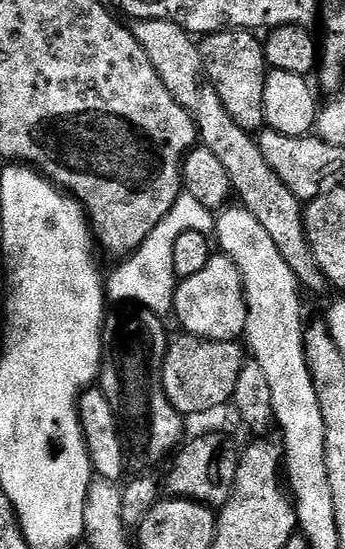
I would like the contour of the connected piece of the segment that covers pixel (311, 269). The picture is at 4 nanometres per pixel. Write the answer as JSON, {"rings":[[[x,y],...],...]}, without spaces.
{"rings":[[[137,20],[131,26],[134,39],[144,48],[144,51],[154,71],[158,71],[158,79],[170,91],[170,95],[186,112],[194,119],[199,144],[205,145],[214,155],[218,155],[218,163],[226,167],[226,175],[232,184],[233,194],[238,198],[239,204],[274,239],[274,247],[286,259],[290,271],[299,279],[301,286],[312,293],[329,292],[328,281],[322,275],[312,252],[308,247],[308,236],[304,226],[305,206],[290,189],[274,175],[270,163],[262,159],[262,151],[257,138],[247,133],[230,114],[226,107],[222,107],[222,99],[218,99],[218,91],[208,82],[204,72],[204,64],[200,58],[200,51],[193,34],[187,33],[182,27],[178,27],[173,21],[142,21]]]}

